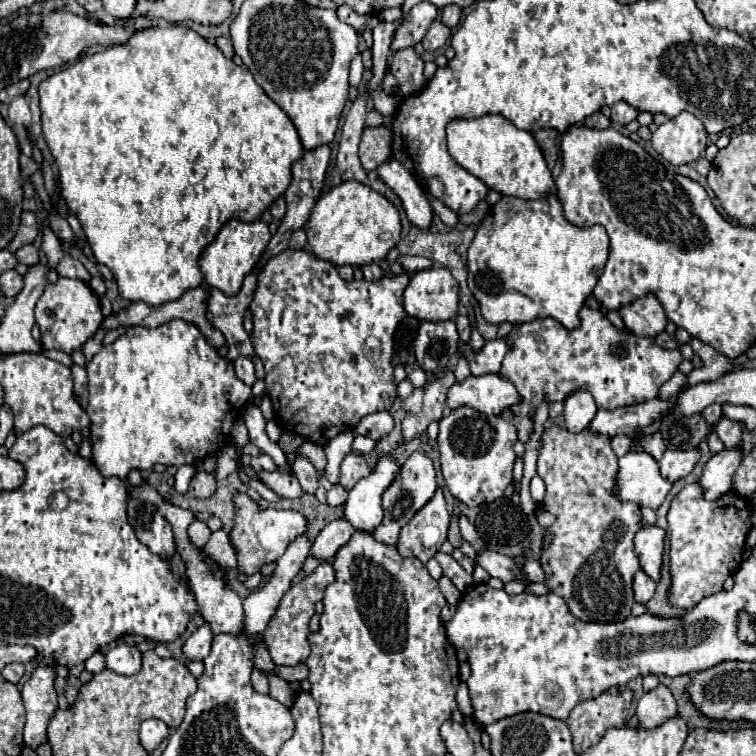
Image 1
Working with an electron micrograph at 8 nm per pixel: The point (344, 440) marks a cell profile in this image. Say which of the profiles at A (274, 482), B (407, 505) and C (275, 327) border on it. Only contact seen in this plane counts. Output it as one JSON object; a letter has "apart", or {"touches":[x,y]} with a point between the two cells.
{"A":"apart","B":"apart","C":{"touches":[336,435]}}

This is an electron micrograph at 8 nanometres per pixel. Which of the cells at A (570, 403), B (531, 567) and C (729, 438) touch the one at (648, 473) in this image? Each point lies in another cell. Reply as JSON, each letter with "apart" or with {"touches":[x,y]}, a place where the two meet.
{"A":"apart","B":"apart","C":"apart"}

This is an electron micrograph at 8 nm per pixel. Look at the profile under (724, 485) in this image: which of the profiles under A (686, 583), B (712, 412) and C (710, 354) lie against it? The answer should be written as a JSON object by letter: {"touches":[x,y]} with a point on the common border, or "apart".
{"A":{"touches":[708,499]},"B":"apart","C":"apart"}

